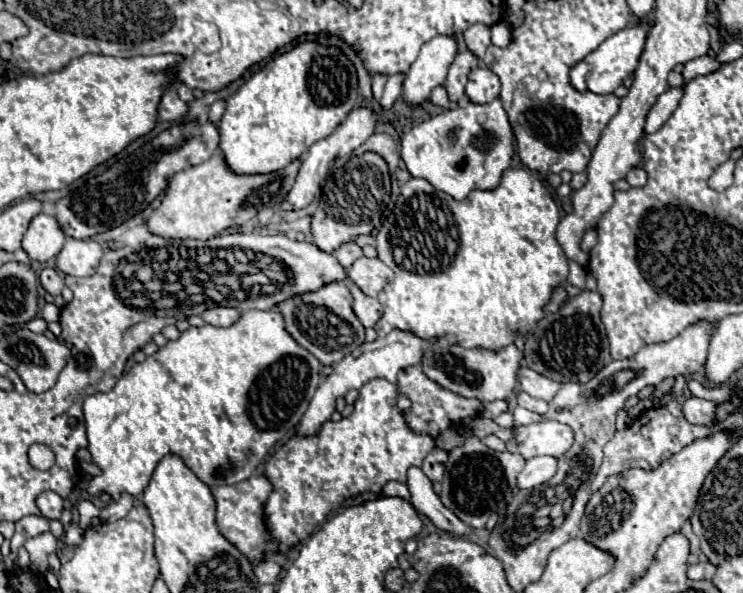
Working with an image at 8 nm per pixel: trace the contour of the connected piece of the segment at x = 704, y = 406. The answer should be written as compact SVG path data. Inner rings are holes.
M690 396L688 400L684 400L682 408L684 408L684 416L690 424L710 424L716 416L716 402L702 400L696 396Z

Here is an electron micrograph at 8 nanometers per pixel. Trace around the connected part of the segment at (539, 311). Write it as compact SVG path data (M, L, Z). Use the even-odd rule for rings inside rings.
M508 168L502 176L502 182L496 190L474 190L470 194L470 198L466 200L454 200L452 196L440 192L440 190L434 190L432 184L428 180L422 180L422 178L410 178L406 184L402 184L400 188L400 196L396 200L396 206L392 210L392 214L384 220L376 240L378 240L378 258L390 266L394 270L394 282L390 282L380 294L378 294L378 300L384 308L384 314L382 318L378 320L378 324L374 326L374 330L378 332L378 336L386 336L388 332L392 330L404 330L404 332L412 332L414 336L418 336L420 340L446 340L450 344L458 344L458 346L464 346L464 348L480 348L480 350L502 350L506 348L508 344L514 344L516 336L530 336L536 332L538 328L538 320L542 320L546 316L544 312L544 306L550 302L552 298L552 292L560 286L566 284L568 280L568 258L564 254L564 250L560 248L558 240L556 240L556 226L558 226L558 220L560 220L560 212L558 212L558 206L556 202L552 200L550 192L546 190L546 186L542 184L542 180L526 170L526 168Z

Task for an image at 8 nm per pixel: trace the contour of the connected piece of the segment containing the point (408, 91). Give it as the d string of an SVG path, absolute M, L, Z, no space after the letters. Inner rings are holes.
M436 36L422 46L418 58L404 78L402 98L408 106L416 108L430 98L432 88L444 82L448 66L452 64L456 52L456 40L448 36Z

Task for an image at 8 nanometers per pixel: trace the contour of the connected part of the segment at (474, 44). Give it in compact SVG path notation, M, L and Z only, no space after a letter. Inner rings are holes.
M470 26L464 32L464 42L468 46L468 50L478 58L478 66L482 66L482 58L490 46L490 28L488 26Z

